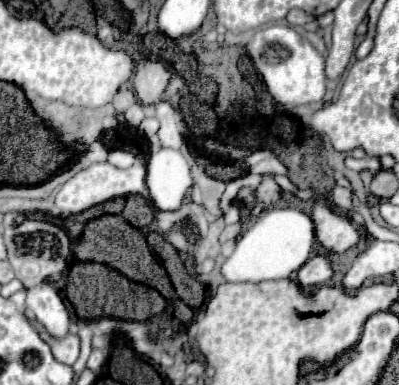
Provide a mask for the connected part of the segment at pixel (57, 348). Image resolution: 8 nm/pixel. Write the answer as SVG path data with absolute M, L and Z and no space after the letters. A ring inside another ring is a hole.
M26 315L28 317L28 321L30 321L30 325L40 333L40 337L50 345L50 349L52 349L52 355L60 361L60 363L66 363L66 365L74 365L74 361L76 361L76 351L80 353L80 339L78 339L78 335L66 335L66 337L62 337L62 339L54 339L52 335L48 335L48 331L32 317L32 315Z

